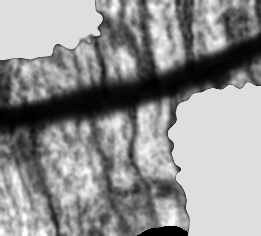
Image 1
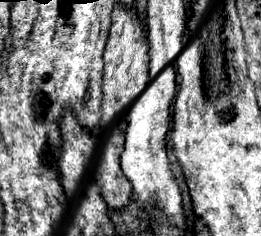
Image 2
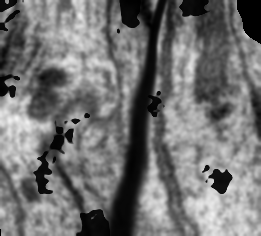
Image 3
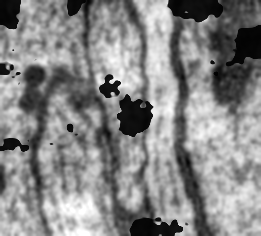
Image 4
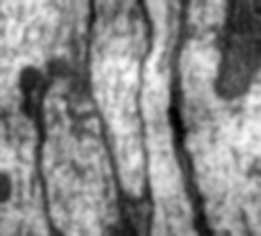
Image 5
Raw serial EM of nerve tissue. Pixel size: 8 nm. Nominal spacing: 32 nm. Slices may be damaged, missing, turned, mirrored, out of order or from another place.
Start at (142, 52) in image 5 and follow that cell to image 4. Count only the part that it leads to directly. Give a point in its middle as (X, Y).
(115, 48)

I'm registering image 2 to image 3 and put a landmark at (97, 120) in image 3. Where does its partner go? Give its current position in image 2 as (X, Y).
(86, 124)

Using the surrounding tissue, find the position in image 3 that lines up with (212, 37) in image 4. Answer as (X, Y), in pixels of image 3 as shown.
(197, 34)

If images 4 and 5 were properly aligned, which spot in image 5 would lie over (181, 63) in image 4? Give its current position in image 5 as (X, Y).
(179, 66)

